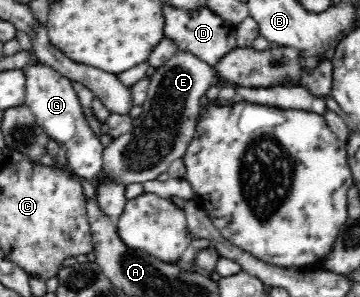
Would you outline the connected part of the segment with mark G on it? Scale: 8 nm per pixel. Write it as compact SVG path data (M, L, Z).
M44 63L28 66L25 73L25 104L31 108L38 125L42 126L49 139L56 141L66 152L72 170L84 180L97 182L101 176L102 152L105 149L86 122L72 82Z

